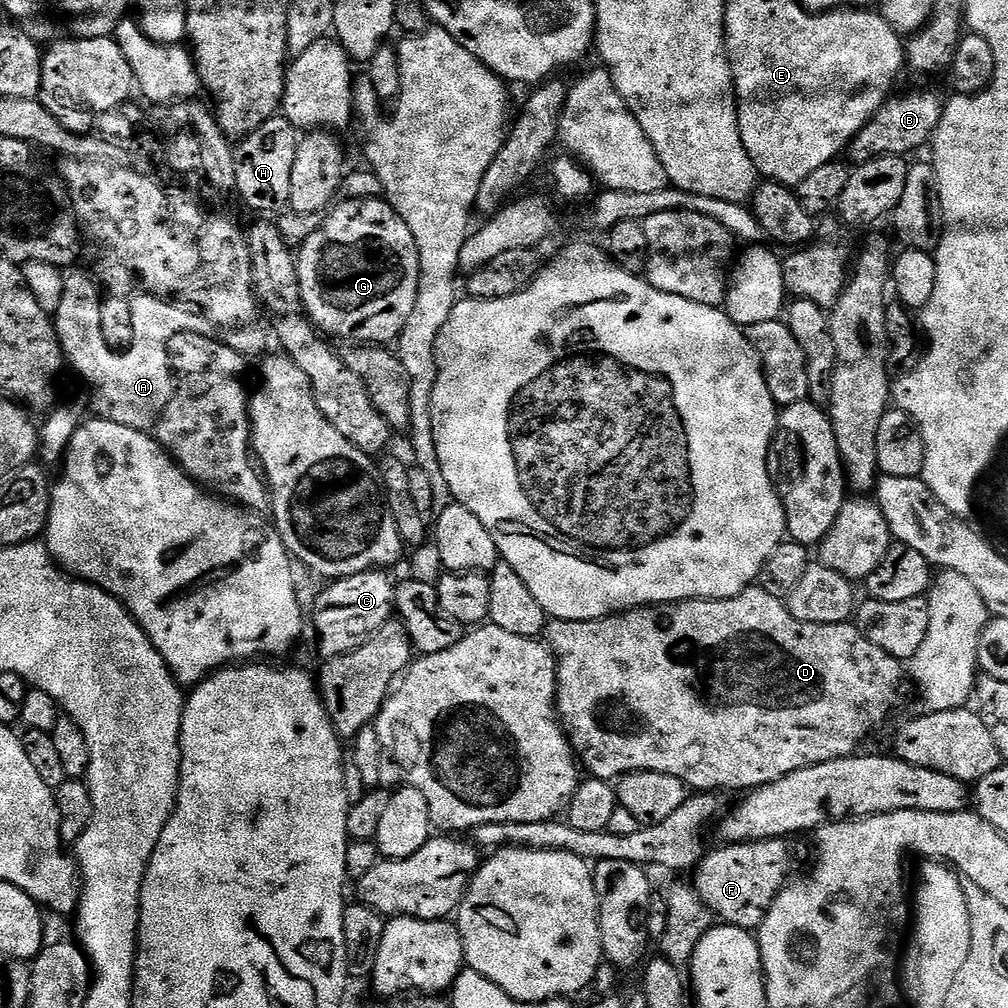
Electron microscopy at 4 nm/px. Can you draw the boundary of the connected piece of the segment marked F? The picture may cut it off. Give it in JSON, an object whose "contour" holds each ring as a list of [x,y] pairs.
{"contour":[[[787,839],[760,840],[754,844],[720,846],[717,852],[709,851],[694,869],[694,887],[713,917],[736,928],[759,929],[776,896],[789,883],[792,848],[788,844],[791,843]]]}

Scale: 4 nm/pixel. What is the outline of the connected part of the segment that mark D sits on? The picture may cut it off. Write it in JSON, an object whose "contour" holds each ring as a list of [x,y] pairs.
{"contour":[[[750,586],[729,600],[681,600],[674,604],[634,608],[600,620],[552,620],[546,628],[546,640],[558,665],[556,710],[586,772],[588,767],[587,775],[616,782],[632,772],[661,772],[683,780],[689,789],[700,794],[712,794],[717,790],[725,793],[755,790],[763,784],[778,782],[778,778],[786,778],[786,774],[794,774],[794,770],[853,755],[859,749],[856,747],[887,718],[888,712],[895,710],[904,680],[906,684],[905,665],[878,650],[855,623],[803,624],[790,614],[785,601],[774,598],[774,594],[766,594],[759,586]]]}

